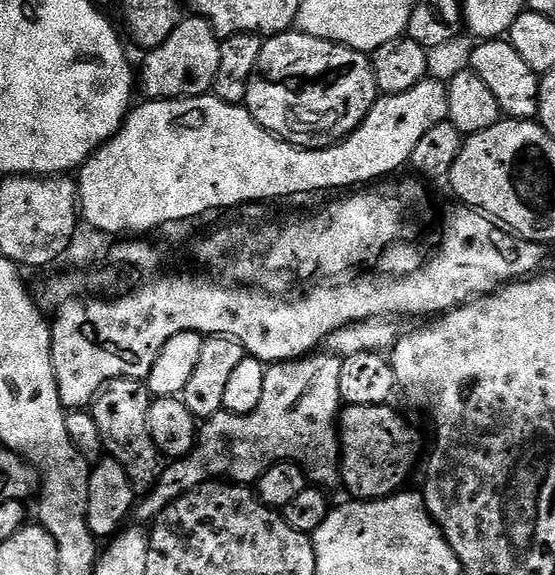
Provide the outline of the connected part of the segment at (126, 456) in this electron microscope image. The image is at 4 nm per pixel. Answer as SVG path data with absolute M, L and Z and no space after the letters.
M117 378L109 382L92 403L92 413L96 428L102 433L102 444L105 453L115 458L124 468L131 486L138 492L149 492L158 483L158 476L164 469L163 455L158 453L154 443L148 414L152 395L145 381L136 378Z

